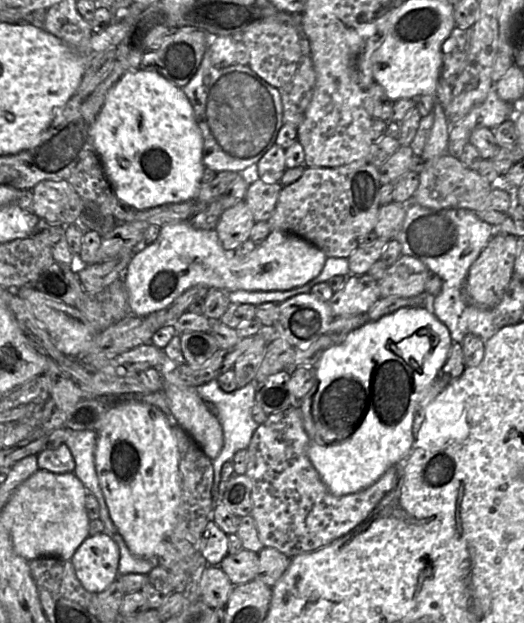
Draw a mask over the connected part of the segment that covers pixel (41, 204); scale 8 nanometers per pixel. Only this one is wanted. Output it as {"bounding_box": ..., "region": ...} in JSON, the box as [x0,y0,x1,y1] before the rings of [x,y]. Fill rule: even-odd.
{"bounding_box":[31,180,82,224],"region":[[[43,180],[32,188],[31,211],[53,224],[78,222],[82,200],[68,180]]]}

